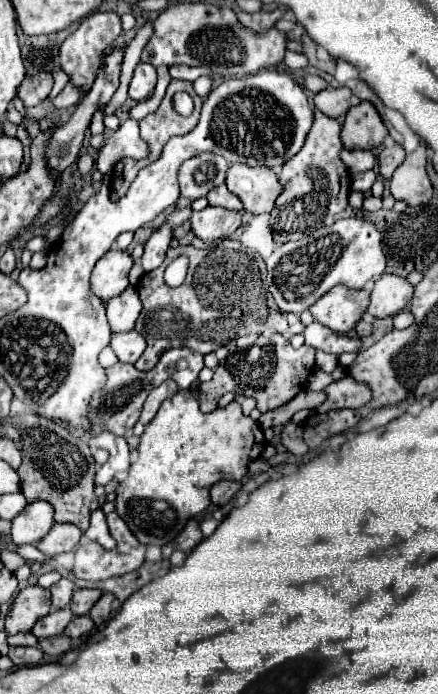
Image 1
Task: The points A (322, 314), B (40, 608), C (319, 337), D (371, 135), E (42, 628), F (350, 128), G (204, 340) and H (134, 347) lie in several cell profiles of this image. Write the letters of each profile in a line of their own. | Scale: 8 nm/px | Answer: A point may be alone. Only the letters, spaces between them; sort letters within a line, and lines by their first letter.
A
B
C
D F
E
G
H

